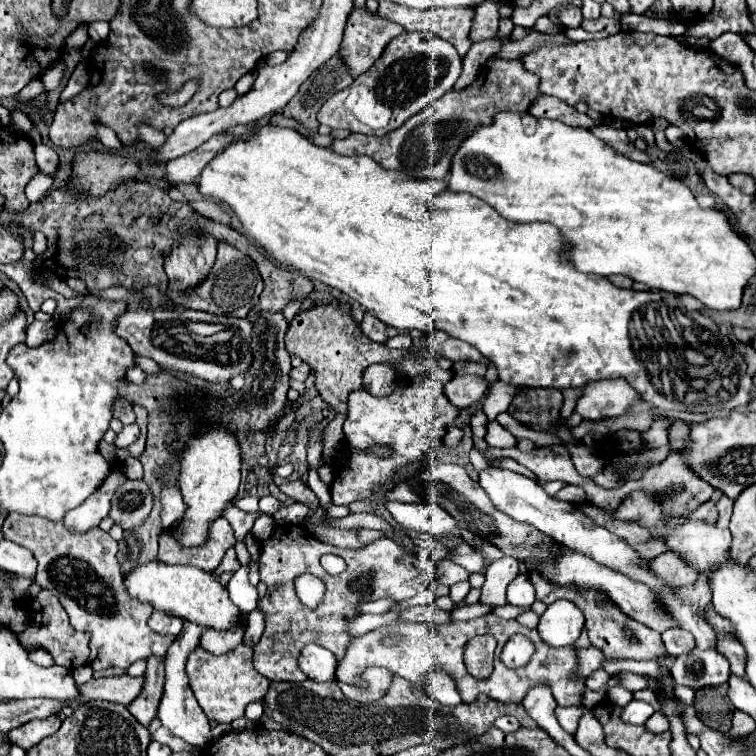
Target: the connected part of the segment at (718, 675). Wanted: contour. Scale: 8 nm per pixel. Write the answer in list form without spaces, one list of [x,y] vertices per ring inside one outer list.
[[[698,650],[690,654],[682,654],[670,666],[672,678],[676,684],[690,686],[694,690],[702,686],[718,686],[728,682],[730,678],[730,662],[716,650]]]

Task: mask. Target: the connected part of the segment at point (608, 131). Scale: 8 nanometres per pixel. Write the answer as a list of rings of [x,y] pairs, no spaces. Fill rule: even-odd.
[[[600,124],[600,126],[594,126],[590,130],[594,132],[596,138],[600,138],[602,142],[606,142],[614,150],[618,150],[618,154],[624,154],[626,158],[636,160],[636,162],[650,162],[650,158],[648,158],[646,152],[640,152],[640,150],[634,148],[634,144],[626,136],[626,130],[620,130],[620,128],[608,126],[608,124]]]

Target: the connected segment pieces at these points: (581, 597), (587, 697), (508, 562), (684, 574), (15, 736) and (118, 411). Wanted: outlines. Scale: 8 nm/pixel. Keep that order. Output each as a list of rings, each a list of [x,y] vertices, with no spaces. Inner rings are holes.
[[[544,580],[544,584],[536,584],[536,594],[542,594],[544,590],[544,596],[536,596],[540,602],[544,604],[552,604],[556,600],[570,600],[574,602],[582,614],[586,616],[586,624],[590,626],[590,642],[592,646],[600,648],[606,656],[610,658],[630,658],[630,660],[656,660],[656,656],[668,656],[666,648],[664,648],[664,642],[660,640],[660,634],[636,620],[632,620],[630,616],[622,614],[616,604],[612,604],[612,600],[602,594],[602,592],[588,592],[588,590],[578,590],[576,586],[566,586],[566,588],[560,588],[556,584],[550,584],[548,580]]]
[[[610,678],[608,683],[598,691],[592,691],[589,688],[586,688],[584,692],[582,692],[582,702],[584,706],[587,708],[592,708],[594,705],[599,704],[606,698],[607,692],[618,685],[618,680],[615,678]]]
[[[504,556],[496,562],[492,562],[486,568],[486,582],[480,588],[482,596],[480,602],[482,604],[490,604],[490,606],[504,606],[508,604],[506,600],[506,586],[510,584],[510,580],[518,574],[518,560],[512,560],[510,556]]]
[[[672,552],[660,554],[658,558],[646,564],[654,576],[660,576],[660,580],[664,580],[670,586],[690,586],[696,582],[696,570],[692,570],[684,560],[680,560]]]
[[[48,716],[44,720],[32,720],[28,724],[22,724],[20,728],[12,728],[12,732],[8,732],[8,738],[12,744],[28,750],[36,746],[40,740],[44,740],[46,736],[52,736],[60,728],[60,724],[62,720],[58,716]]]
[[[118,398],[114,402],[114,418],[118,418],[122,424],[132,424],[134,422],[134,412],[132,412],[132,404],[124,398]]]

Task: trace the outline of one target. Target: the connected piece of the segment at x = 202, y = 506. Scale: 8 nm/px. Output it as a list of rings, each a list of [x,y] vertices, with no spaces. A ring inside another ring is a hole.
[[[212,428],[200,438],[188,440],[188,448],[180,454],[180,492],[188,510],[184,514],[184,530],[178,540],[184,546],[198,546],[206,540],[208,524],[234,500],[240,484],[240,448],[238,440],[226,430]]]

